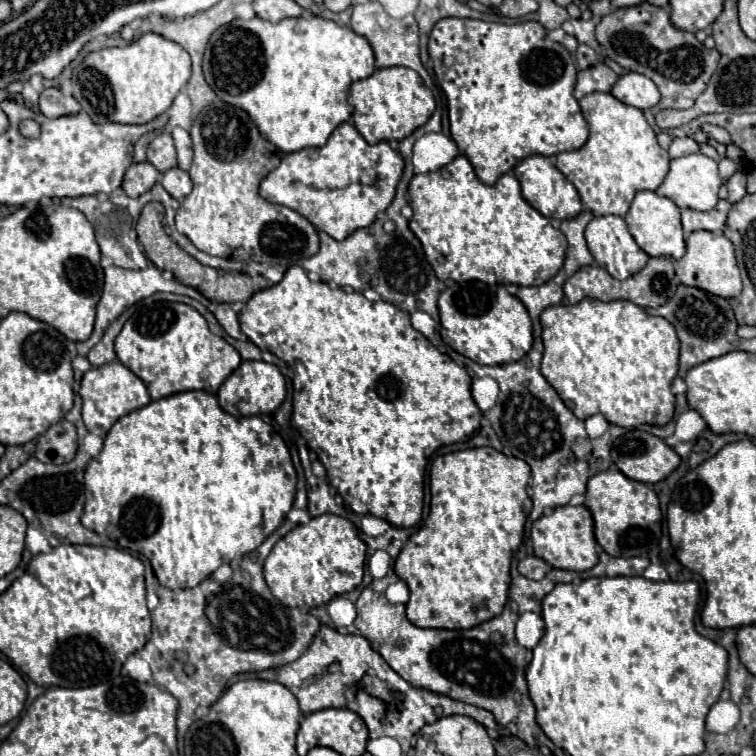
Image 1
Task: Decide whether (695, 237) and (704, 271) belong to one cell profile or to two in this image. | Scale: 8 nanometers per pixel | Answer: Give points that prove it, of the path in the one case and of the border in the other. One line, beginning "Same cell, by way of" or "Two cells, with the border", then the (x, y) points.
Same cell, by way of (697, 255)

